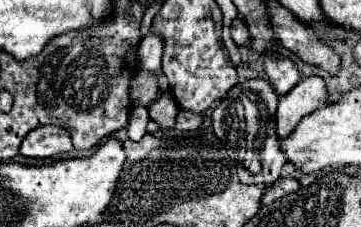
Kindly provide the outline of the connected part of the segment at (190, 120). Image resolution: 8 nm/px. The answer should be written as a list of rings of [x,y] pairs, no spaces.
[[[179,112],[177,114],[177,122],[175,128],[177,130],[197,130],[203,122],[203,114],[195,114],[195,112]]]

